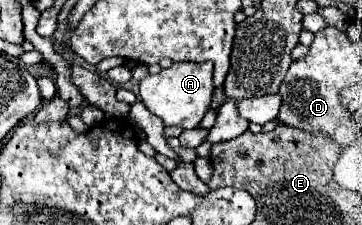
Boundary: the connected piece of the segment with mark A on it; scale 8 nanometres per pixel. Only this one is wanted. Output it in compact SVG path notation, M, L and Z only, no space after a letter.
M173 62L169 68L161 70L155 76L147 76L139 82L139 94L147 110L157 114L165 126L181 126L181 128L197 128L203 114L209 110L211 94L213 94L213 64L211 62Z

